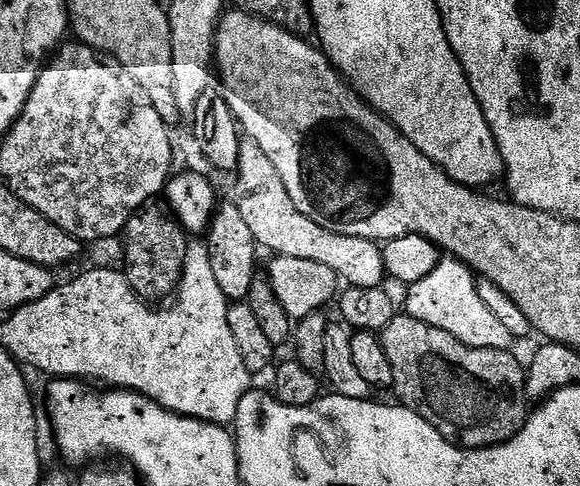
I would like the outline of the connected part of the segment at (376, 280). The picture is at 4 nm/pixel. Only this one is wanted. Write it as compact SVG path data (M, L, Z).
M247 138L243 139L240 148L240 164L235 177L237 178L234 203L240 208L241 216L247 221L248 228L251 229L253 238L257 240L259 247L262 247L265 251L266 249L270 250L269 253L276 256L284 255L300 260L318 261L319 264L327 265L328 268L332 268L333 271L337 272L339 279L342 279L349 287L374 288L385 283L384 280L387 279L388 275L386 264L383 261L381 245L364 237L344 236L342 233L329 232L326 228L322 228L320 224L316 224L314 220L310 220L308 216L304 216L296 208L292 196L288 194L280 172L258 142Z

